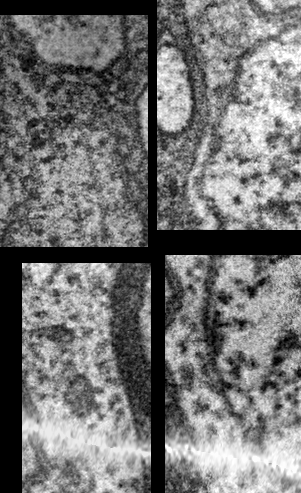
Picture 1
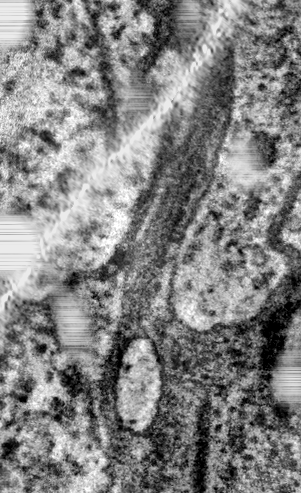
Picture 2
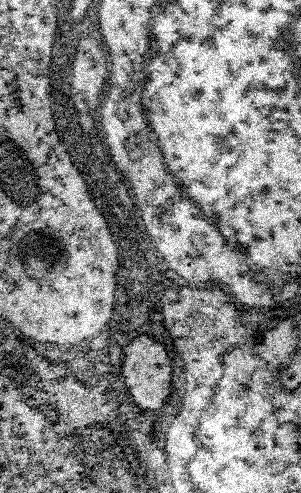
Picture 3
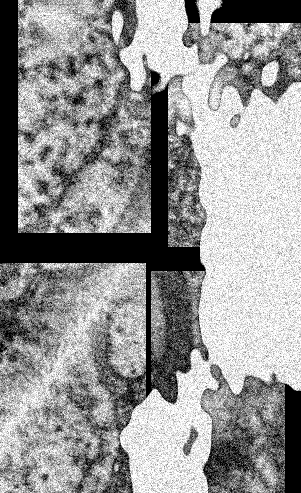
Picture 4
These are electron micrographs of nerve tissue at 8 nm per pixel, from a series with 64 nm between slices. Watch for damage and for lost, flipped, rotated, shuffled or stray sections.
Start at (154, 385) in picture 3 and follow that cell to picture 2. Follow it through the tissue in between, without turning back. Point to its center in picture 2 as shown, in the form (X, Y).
(139, 389)

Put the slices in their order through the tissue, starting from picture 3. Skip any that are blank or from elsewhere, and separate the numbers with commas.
3, 4, 1, 2

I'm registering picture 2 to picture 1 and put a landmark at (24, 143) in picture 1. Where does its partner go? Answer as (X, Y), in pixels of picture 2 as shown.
(278, 400)

